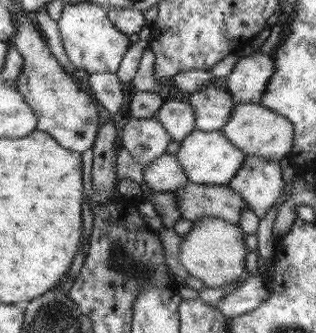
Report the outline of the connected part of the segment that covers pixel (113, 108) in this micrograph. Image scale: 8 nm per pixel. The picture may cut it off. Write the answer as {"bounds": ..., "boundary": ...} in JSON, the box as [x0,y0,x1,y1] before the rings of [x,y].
{"bounds":[88,73,124,115],"boundary":[[[91,73],[88,78],[92,96],[106,111],[114,115],[124,103],[122,84],[115,73]]]}

